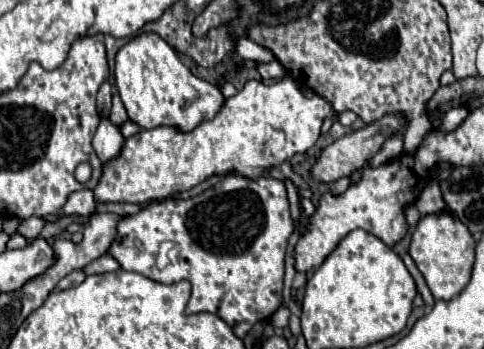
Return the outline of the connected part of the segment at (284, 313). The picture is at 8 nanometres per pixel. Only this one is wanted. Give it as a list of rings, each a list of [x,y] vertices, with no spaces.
[[[281,305],[270,319],[272,326],[278,329],[283,329],[288,325],[290,315],[290,310]]]

